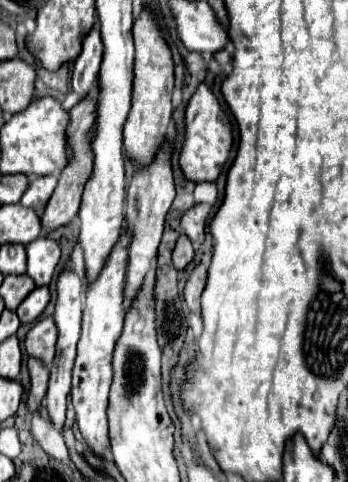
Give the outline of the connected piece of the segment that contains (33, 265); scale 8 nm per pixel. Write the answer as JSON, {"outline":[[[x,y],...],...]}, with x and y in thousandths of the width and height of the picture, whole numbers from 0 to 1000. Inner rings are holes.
{"outline":[[[118,490],[78,510],[78,573],[101,581],[106,593],[135,593],[152,577],[158,552],[175,531],[175,515],[158,498]]]}

